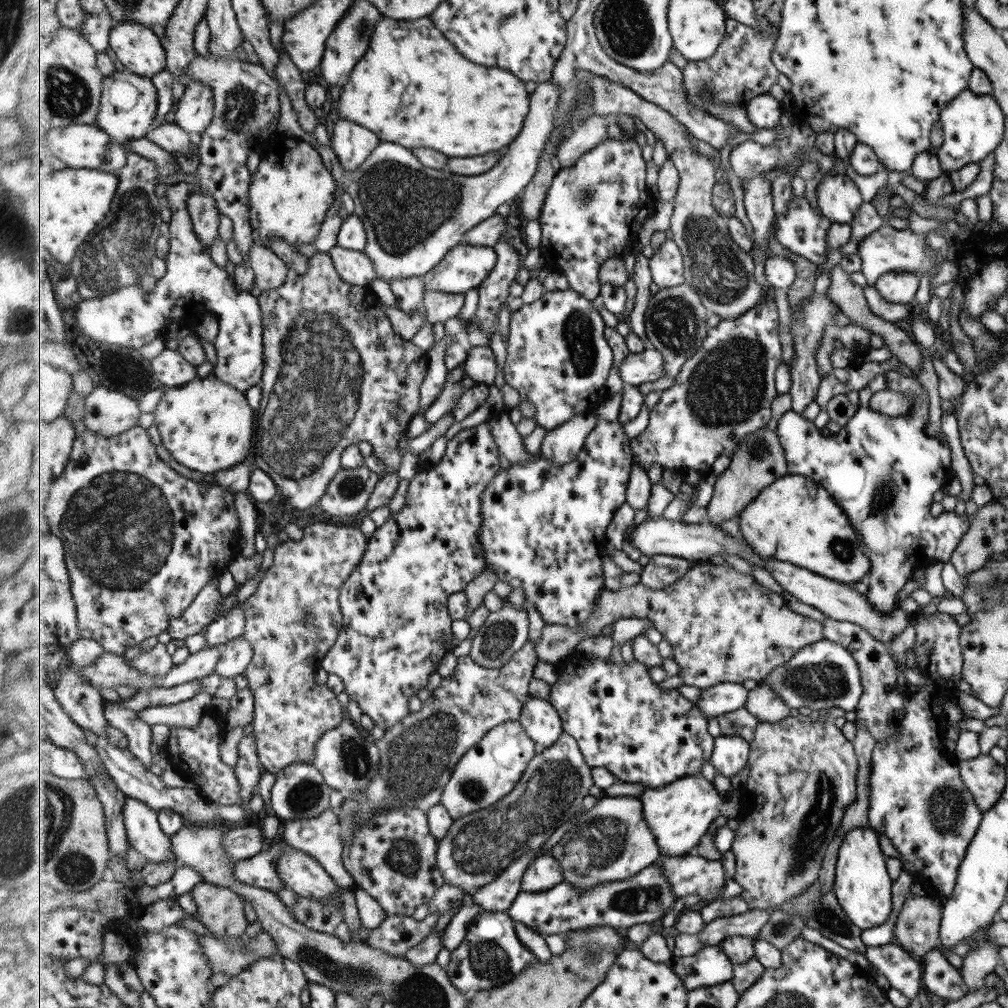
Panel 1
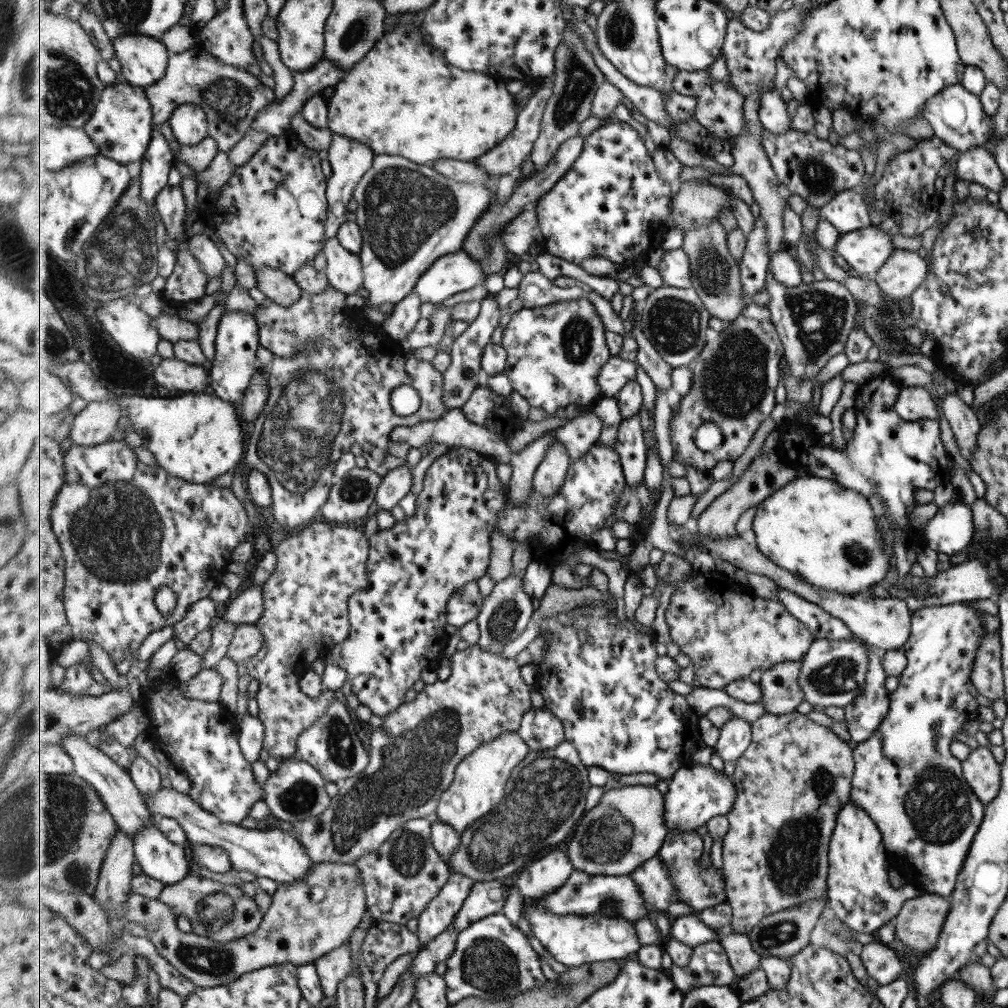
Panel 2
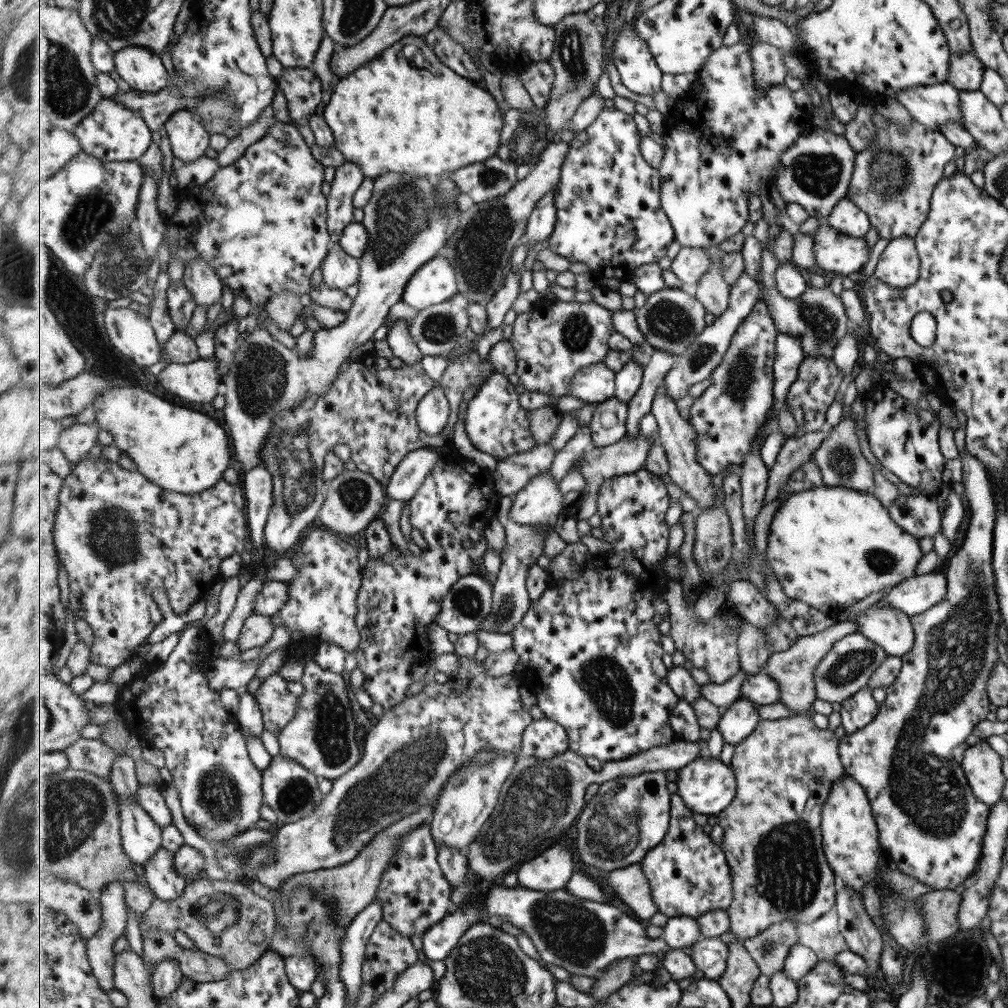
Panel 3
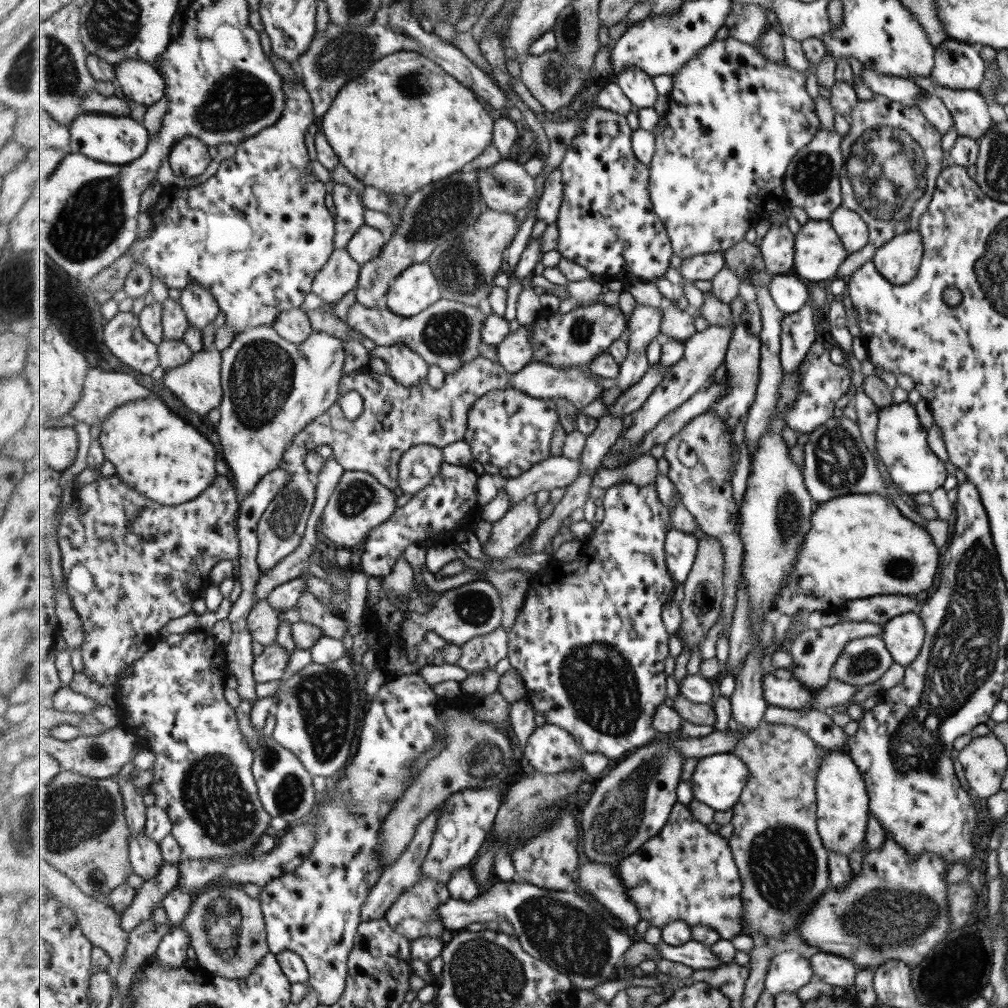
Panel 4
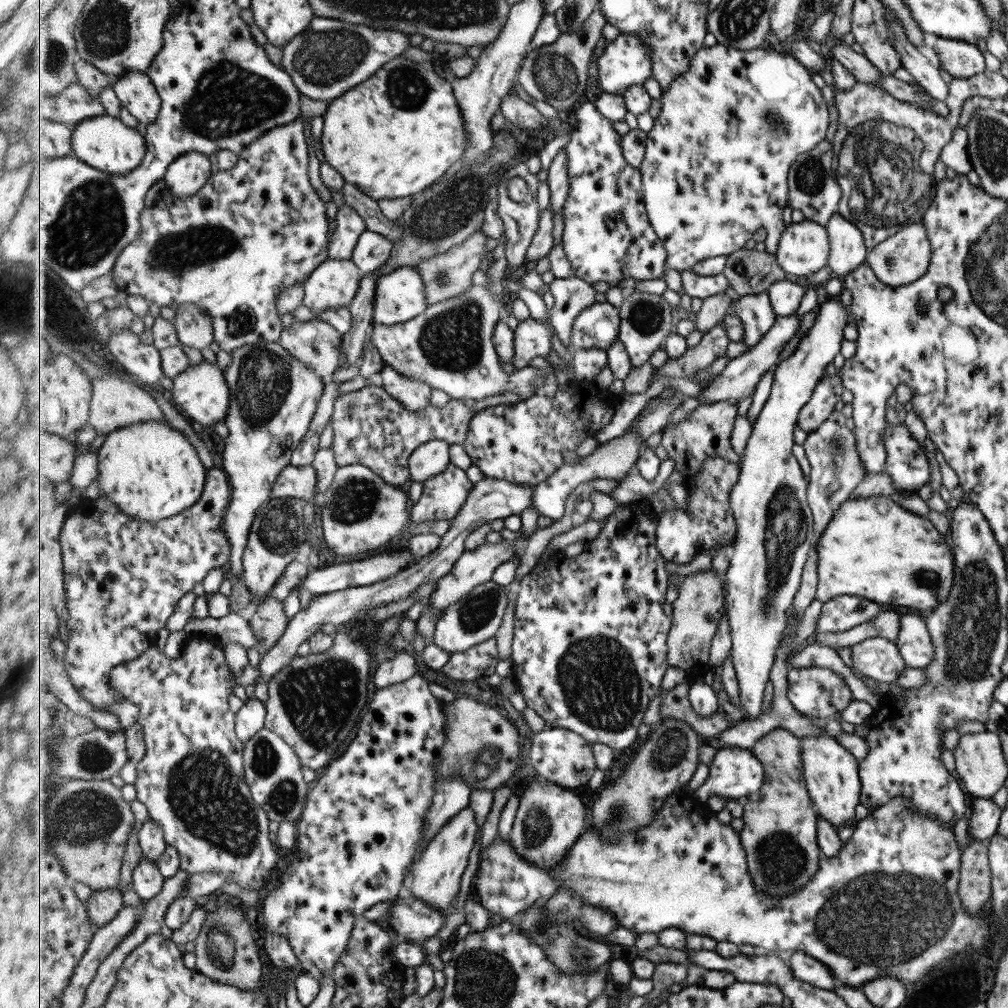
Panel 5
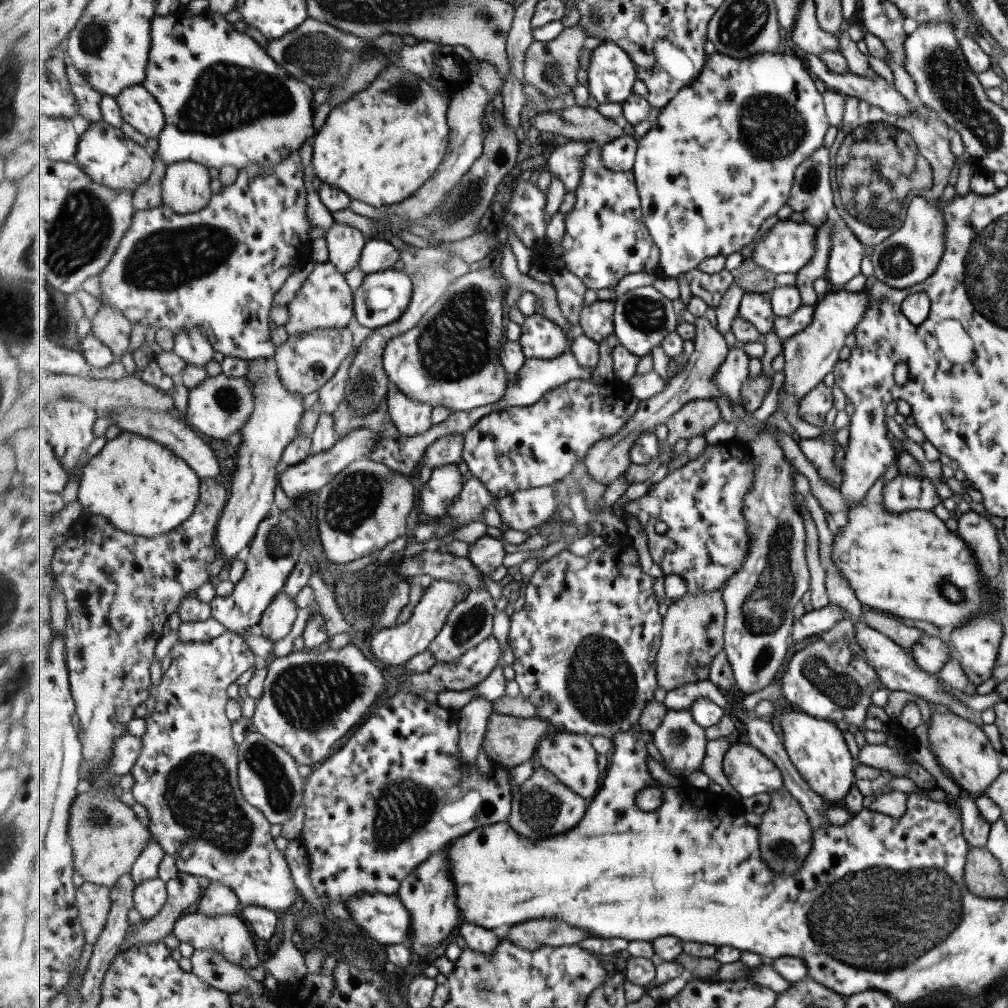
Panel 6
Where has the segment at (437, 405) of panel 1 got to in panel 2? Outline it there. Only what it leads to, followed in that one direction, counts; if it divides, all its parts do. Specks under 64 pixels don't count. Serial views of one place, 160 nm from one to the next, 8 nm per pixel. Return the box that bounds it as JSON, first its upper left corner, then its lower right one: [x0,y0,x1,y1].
[444,294,506,411]

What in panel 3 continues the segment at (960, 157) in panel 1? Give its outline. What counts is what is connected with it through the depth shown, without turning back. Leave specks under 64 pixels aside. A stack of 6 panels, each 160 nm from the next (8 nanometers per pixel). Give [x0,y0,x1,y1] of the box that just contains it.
[894,83,962,131]

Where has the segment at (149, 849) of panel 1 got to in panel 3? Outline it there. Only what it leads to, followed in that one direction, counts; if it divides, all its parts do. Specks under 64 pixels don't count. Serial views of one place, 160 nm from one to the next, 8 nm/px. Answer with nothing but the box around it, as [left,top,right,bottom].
[144,848,189,901]

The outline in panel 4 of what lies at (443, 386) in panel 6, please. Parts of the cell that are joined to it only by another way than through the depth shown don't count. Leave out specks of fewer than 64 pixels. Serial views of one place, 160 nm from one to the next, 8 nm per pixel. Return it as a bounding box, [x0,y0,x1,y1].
[347,299,603,409]

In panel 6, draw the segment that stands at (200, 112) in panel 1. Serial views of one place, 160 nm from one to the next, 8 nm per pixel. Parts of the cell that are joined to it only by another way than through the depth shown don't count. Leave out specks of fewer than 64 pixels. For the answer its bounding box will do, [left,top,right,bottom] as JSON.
[162,161,213,214]

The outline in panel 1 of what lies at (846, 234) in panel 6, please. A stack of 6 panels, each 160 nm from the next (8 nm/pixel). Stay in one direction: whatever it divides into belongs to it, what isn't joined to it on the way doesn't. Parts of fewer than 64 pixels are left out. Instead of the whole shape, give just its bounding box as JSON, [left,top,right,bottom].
[816,174,863,224]

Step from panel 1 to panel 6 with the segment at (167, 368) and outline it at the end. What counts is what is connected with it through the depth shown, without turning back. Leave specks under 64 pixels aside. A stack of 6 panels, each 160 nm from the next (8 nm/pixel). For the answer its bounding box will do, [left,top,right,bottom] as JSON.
[185,372,256,440]

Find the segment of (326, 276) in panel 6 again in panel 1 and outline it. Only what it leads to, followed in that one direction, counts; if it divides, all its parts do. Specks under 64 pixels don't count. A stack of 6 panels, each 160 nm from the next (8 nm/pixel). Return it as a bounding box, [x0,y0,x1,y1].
[329,245,377,286]

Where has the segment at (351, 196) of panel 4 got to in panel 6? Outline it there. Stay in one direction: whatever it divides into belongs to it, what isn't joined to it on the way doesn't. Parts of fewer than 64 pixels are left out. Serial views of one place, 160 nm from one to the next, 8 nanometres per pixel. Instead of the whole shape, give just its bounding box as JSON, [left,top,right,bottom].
[325,223,366,273]

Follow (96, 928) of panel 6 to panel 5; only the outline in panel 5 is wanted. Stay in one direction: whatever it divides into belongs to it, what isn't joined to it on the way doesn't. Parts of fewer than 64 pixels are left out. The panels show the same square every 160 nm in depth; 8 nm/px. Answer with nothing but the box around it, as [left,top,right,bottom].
[87,887,125,929]

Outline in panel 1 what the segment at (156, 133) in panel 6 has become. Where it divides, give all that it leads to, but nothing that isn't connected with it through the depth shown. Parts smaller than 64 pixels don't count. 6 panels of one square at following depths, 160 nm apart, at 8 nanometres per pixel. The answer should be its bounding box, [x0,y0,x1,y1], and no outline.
[110,22,168,79]

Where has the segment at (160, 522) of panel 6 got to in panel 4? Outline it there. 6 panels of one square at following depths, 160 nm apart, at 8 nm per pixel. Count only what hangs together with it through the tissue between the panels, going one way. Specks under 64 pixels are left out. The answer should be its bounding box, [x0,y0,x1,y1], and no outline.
[99,393,221,506]

